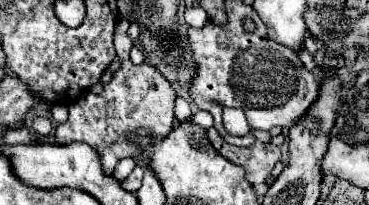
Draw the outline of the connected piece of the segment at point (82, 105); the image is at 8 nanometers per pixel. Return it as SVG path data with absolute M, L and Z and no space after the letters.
M120 18L118 20L118 26L116 26L116 32L114 32L114 48L116 48L116 54L120 58L120 70L112 76L112 80L108 84L104 84L102 92L100 94L82 94L76 102L70 104L68 108L68 120L64 124L58 124L58 128L54 130L54 138L58 144L68 144L68 142L86 142L88 146L92 146L102 162L102 172L106 174L112 174L112 170L116 168L116 164L122 160L122 158L134 158L134 154L138 152L138 148L134 144L130 144L126 140L128 132L132 130L138 130L138 128L148 128L152 130L152 134L156 138L164 138L170 130L172 130L172 122L174 122L174 90L170 88L168 80L156 70L152 68L150 64L132 64L130 60L130 48L132 48L132 40L128 38L126 30L128 30L130 22L126 18Z

